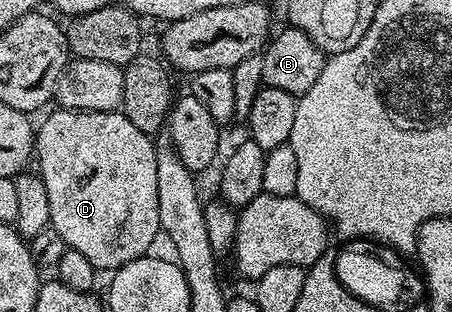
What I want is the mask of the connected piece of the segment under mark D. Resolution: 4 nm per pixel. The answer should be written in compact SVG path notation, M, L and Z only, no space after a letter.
M56 108L56 111L45 120L39 123L34 134L34 158L40 161L38 173L46 184L46 196L50 196L50 224L62 236L65 247L70 250L82 252L91 266L97 271L115 272L130 261L136 258L143 258L149 253L148 250L155 240L156 234L161 233L160 221L158 220L158 164L156 163L156 144L149 135L143 134L134 124L130 124L128 117L122 112L94 112L93 110L66 110Z

